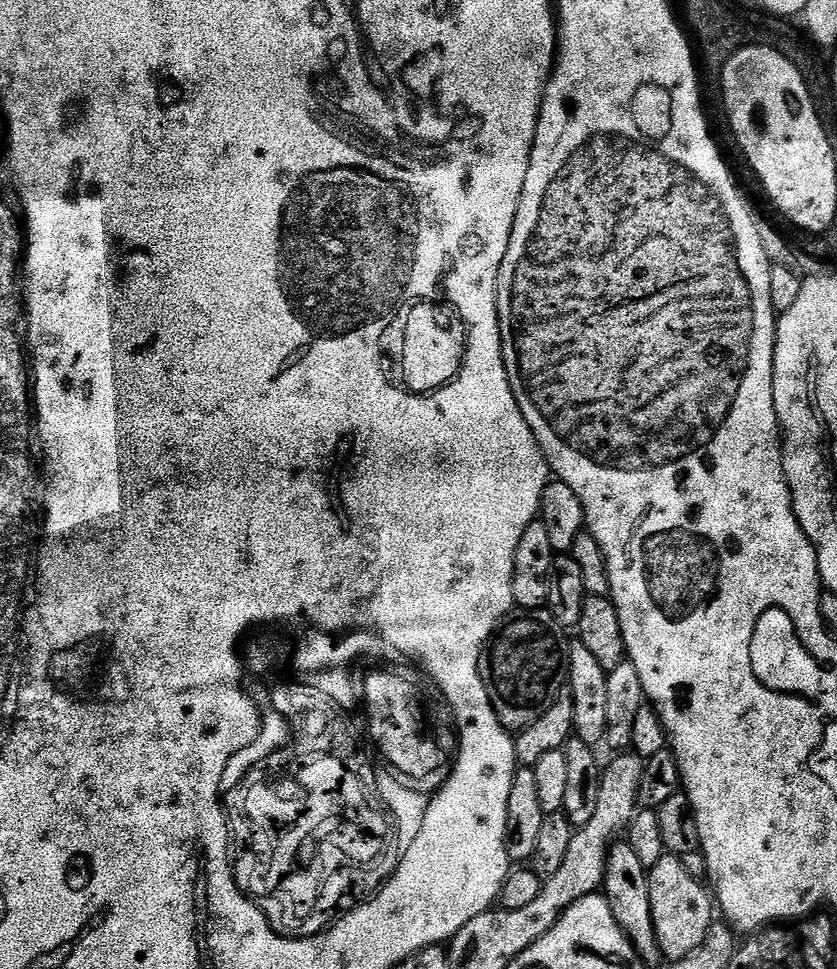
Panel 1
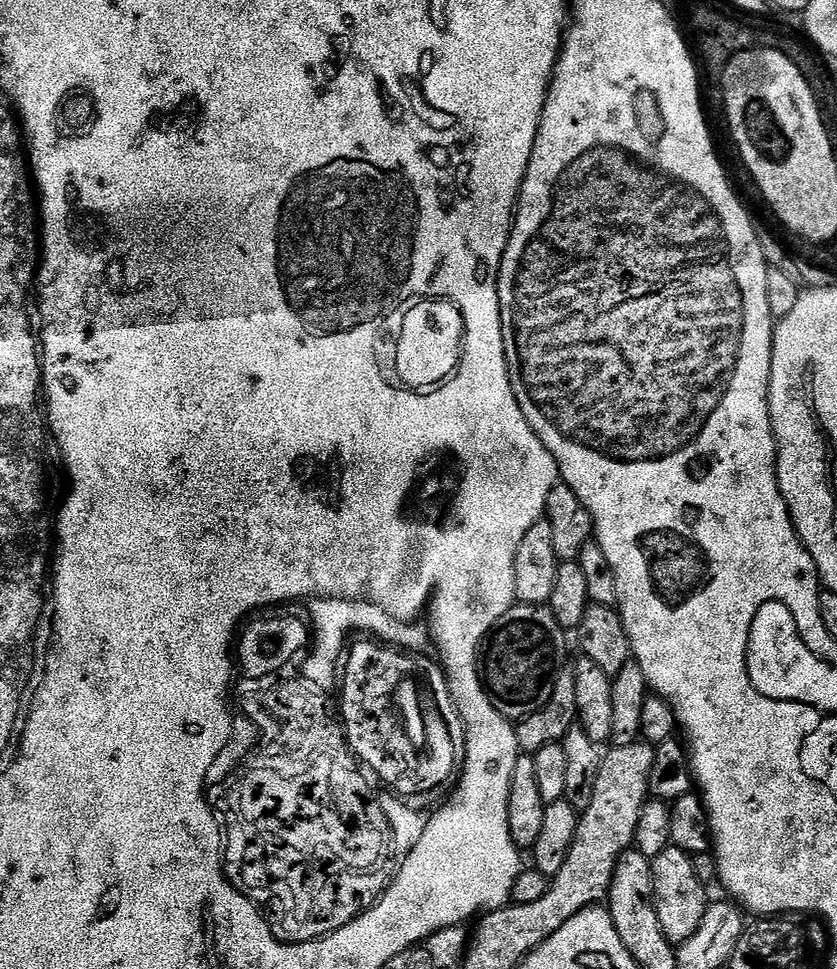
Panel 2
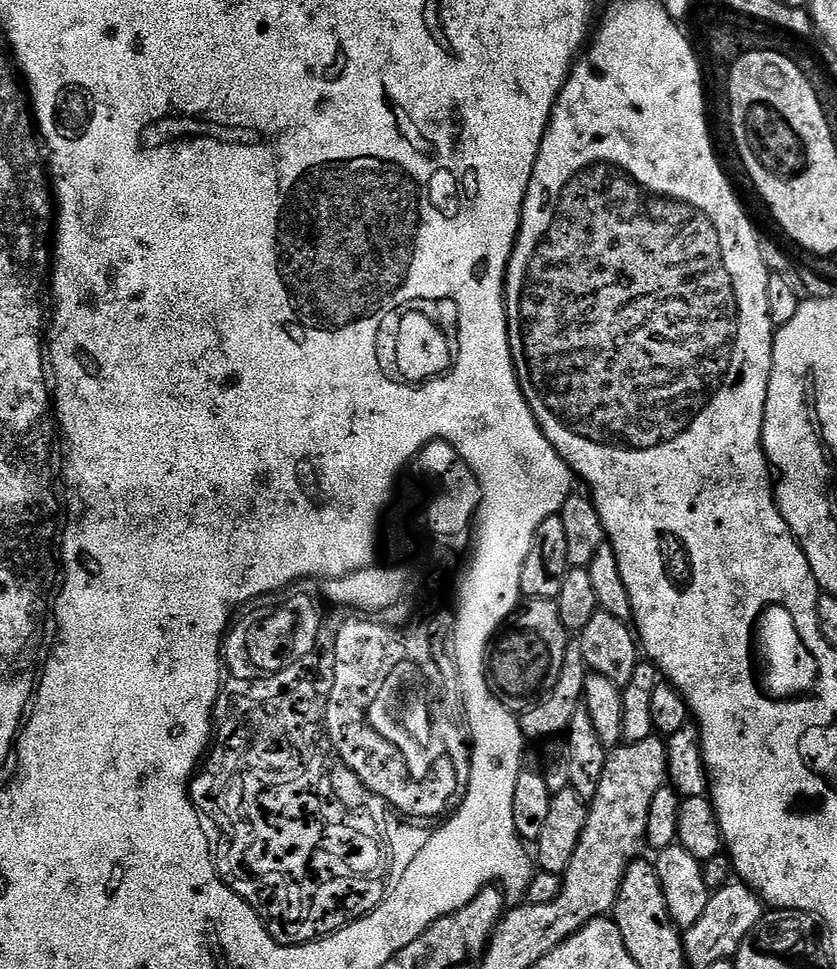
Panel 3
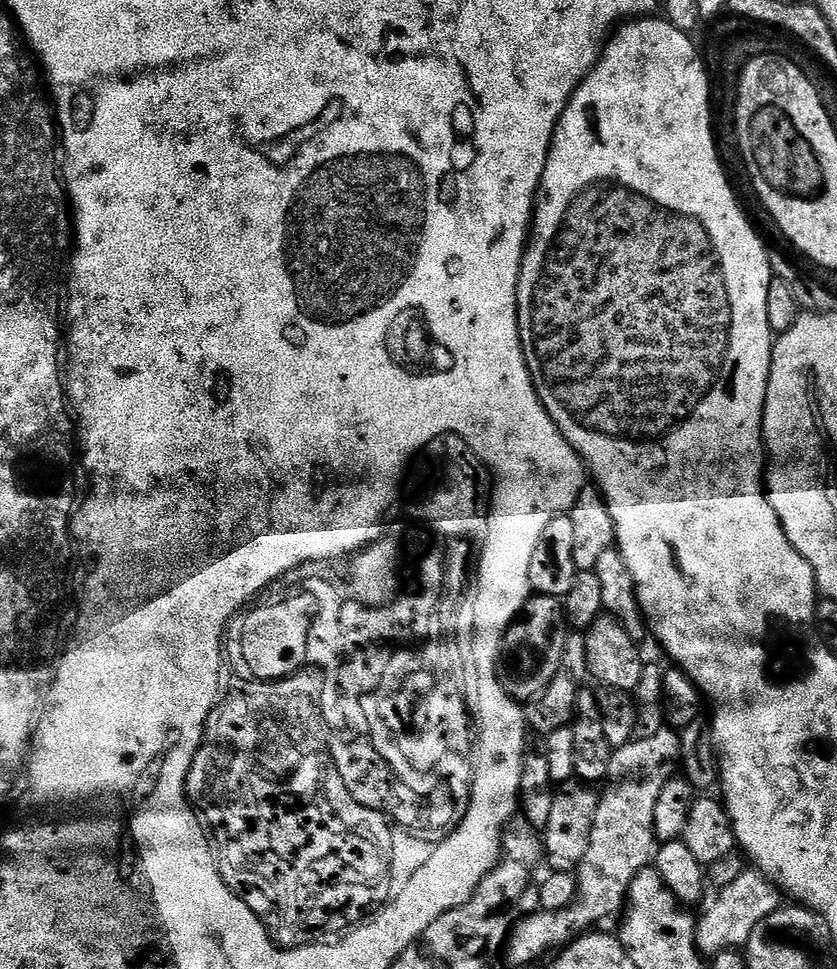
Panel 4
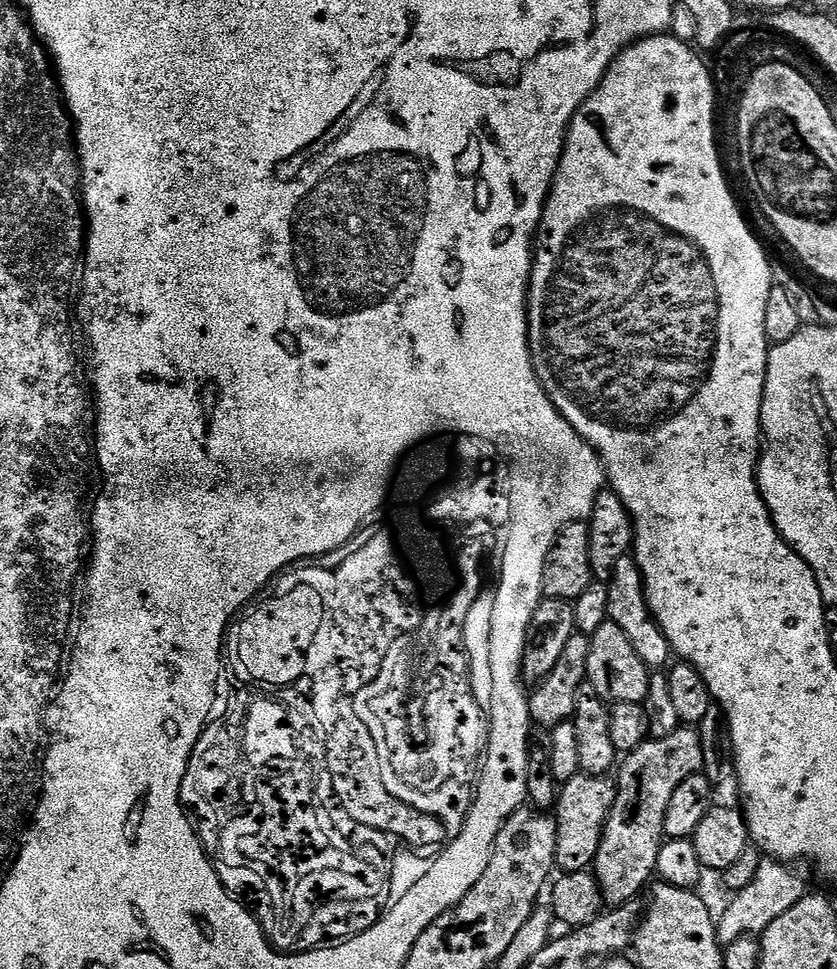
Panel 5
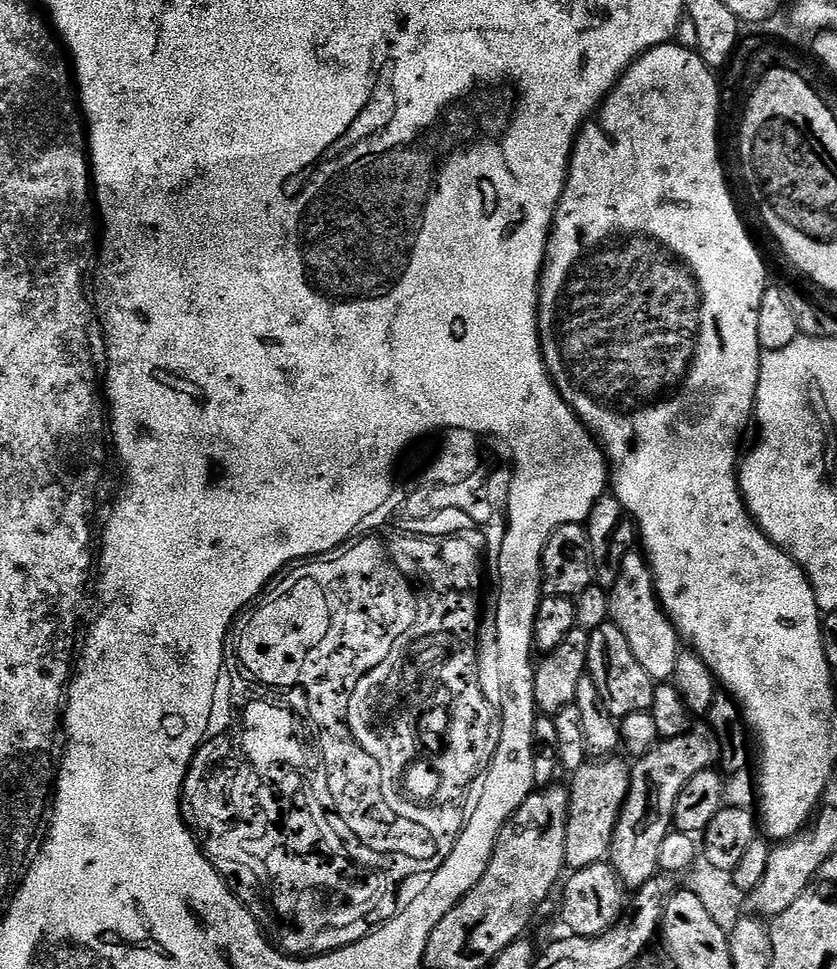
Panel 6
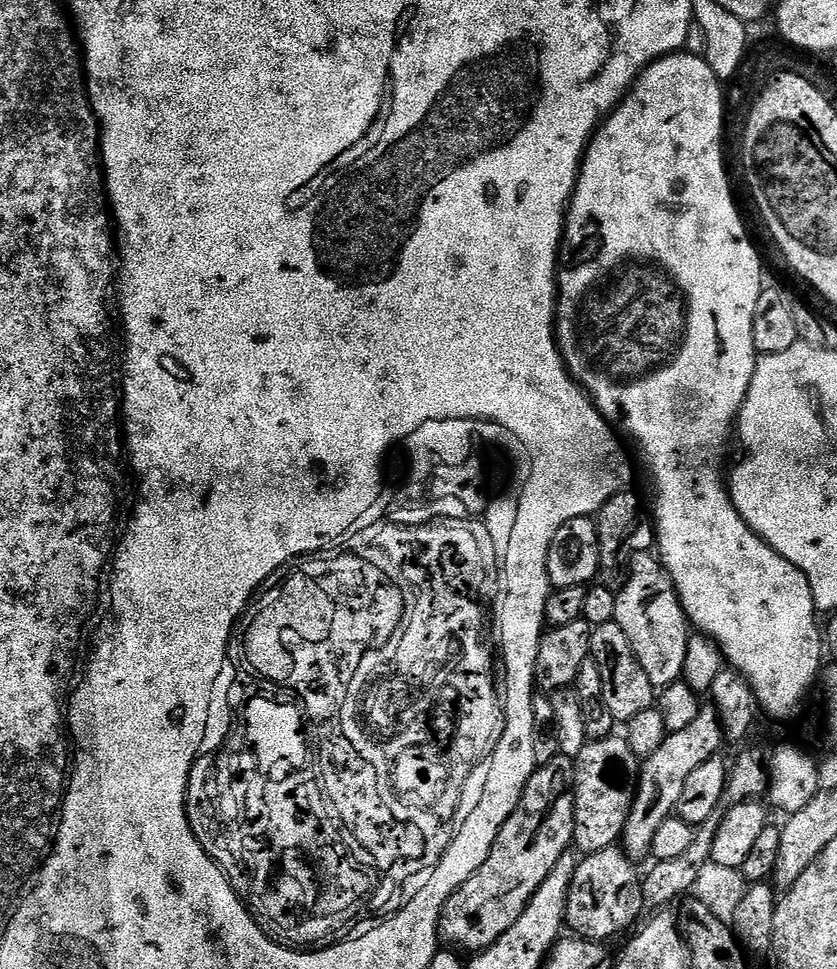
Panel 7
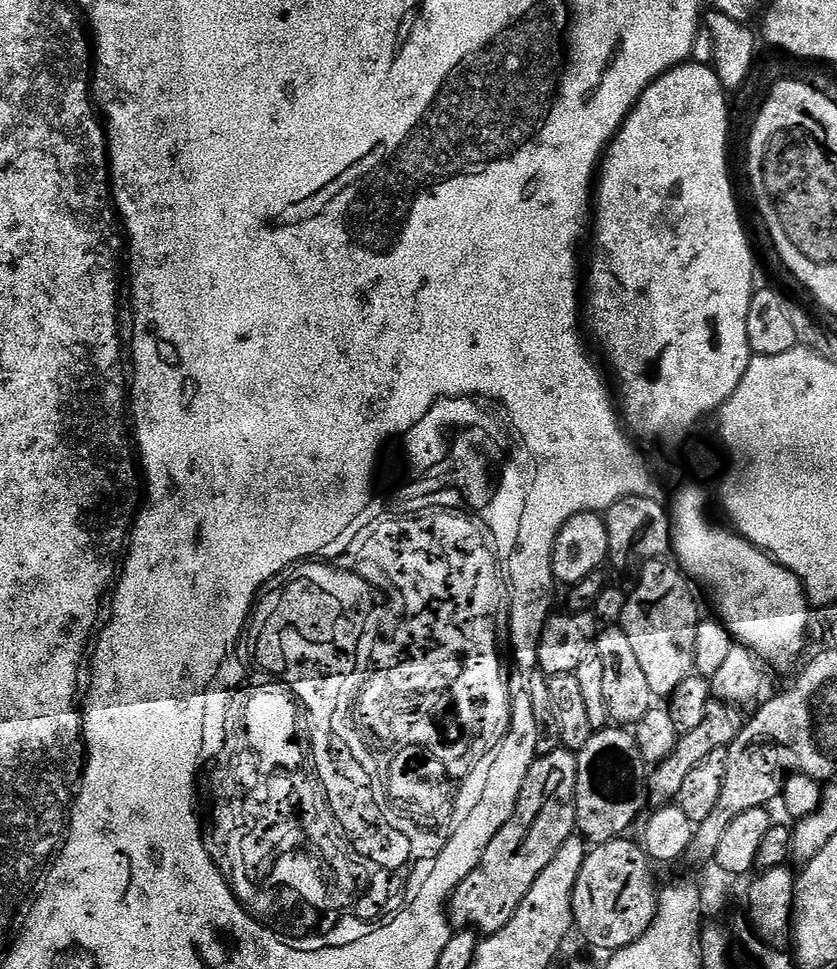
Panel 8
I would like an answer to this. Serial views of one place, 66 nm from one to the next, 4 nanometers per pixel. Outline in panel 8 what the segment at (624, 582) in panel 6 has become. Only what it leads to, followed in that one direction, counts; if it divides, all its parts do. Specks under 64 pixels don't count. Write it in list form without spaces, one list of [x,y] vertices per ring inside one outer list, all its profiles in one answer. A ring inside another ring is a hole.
[[[667,559],[645,560],[639,569],[640,581],[636,589],[628,592],[626,610],[622,610],[622,618],[618,622],[619,627],[624,629],[626,638],[630,638],[630,647],[638,657],[638,663],[650,682],[650,690],[653,697],[667,698],[671,696],[682,682],[686,682],[688,676],[693,675],[696,659],[694,658],[694,638],[702,619],[700,608],[696,605],[696,596],[692,593],[693,581],[684,575],[683,571],[675,563]]]

